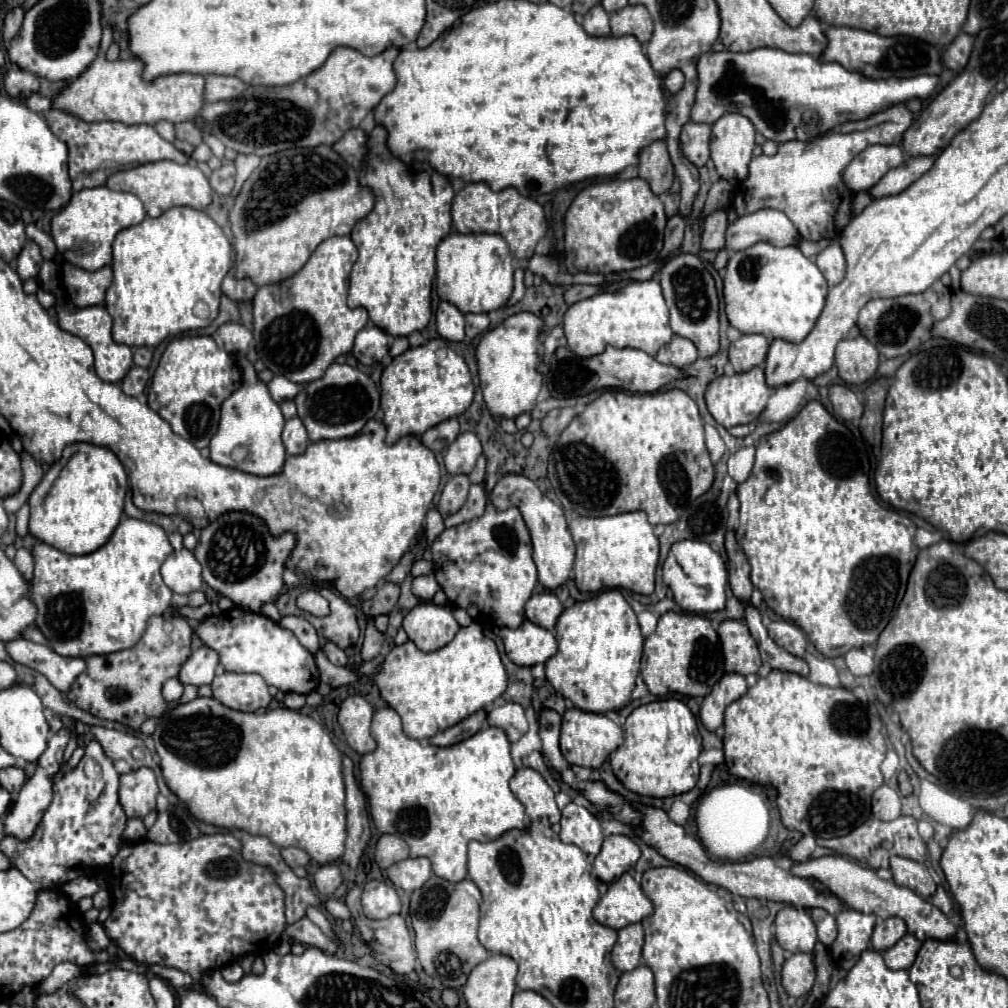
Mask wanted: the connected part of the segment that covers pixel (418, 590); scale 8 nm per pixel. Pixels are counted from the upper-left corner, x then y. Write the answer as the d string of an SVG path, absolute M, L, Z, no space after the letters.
M433 573L429 575L421 575L421 577L415 577L413 579L413 593L421 599L421 601L431 601L433 595L439 591L439 583L435 579Z

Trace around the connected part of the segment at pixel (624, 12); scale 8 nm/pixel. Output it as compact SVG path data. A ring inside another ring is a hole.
M627 5L621 11L611 13L613 35L635 35L641 43L647 43L653 33L653 21L643 5Z

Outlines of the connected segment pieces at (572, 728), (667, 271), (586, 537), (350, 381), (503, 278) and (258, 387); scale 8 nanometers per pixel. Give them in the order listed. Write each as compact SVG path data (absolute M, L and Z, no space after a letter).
M567 709L563 715L563 727L561 727L561 751L565 759L571 765L579 767L591 767L597 769L603 765L607 755L615 751L623 743L623 727L611 721L603 713L589 713L581 709Z
M677 253L661 269L661 289L669 307L669 325L675 335L695 343L701 357L719 351L719 297L711 273L697 255Z
M643 511L633 513L619 513L613 517L577 517L569 523L569 531L577 545L575 557L575 583L579 591L601 591L601 589L617 589L625 587L635 593L651 595L655 587L655 571L659 563L659 539L653 535L653 527L647 521Z
M333 363L321 379L307 383L307 387L295 397L295 405L299 411L297 415L303 419L311 441L343 439L359 433L363 425L377 415L379 389L369 379L369 375L365 375L357 367Z
M449 233L437 245L437 295L447 301L455 303L463 313L489 313L507 303L513 291L513 257L509 253L507 241L501 235L489 233Z
M241 361L241 387L223 403L221 421L215 437L211 439L211 461L223 467L239 469L243 473L269 477L283 471L285 447L281 441L281 431L285 425L279 405L273 401L267 383L263 383L249 361Z

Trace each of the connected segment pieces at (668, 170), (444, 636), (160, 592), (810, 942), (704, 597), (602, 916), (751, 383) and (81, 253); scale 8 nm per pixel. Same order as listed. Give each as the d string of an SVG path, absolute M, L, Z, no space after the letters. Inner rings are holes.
M655 141L641 151L639 177L651 185L651 191L655 195L663 195L671 191L671 185L675 181L675 171L665 141Z
M421 603L411 609L403 619L403 627L409 639L425 653L445 647L459 631L453 613L433 603Z
M123 517L111 539L89 555L67 555L47 543L37 543L33 547L35 575L31 587L31 599L37 605L37 629L49 639L55 653L65 657L91 657L109 655L133 647L151 615L163 615L171 607L173 591L163 583L159 567L173 553L167 533L153 523L131 517Z
M783 907L775 917L775 939L785 951L811 953L817 943L817 931L809 911Z
M677 541L673 543L667 561L663 563L663 581L673 591L675 603L687 613L713 613L725 607L727 567L719 553L705 541Z
M623 873L599 899L593 917L611 929L623 929L649 917L651 911L653 903L643 895L641 885L629 873Z
M753 367L747 373L735 373L731 377L721 375L711 381L705 393L707 409L715 417L717 423L721 423L725 429L741 423L753 423L761 411L765 409L769 397L775 393L775 387L769 387L765 381L765 369L763 367Z
M105 185L83 189L73 193L71 201L53 217L51 221L51 237L59 249L59 253L75 267L85 271L97 271L105 265L111 265L111 243L121 229L137 225L145 219L143 203L133 193L113 191Z

